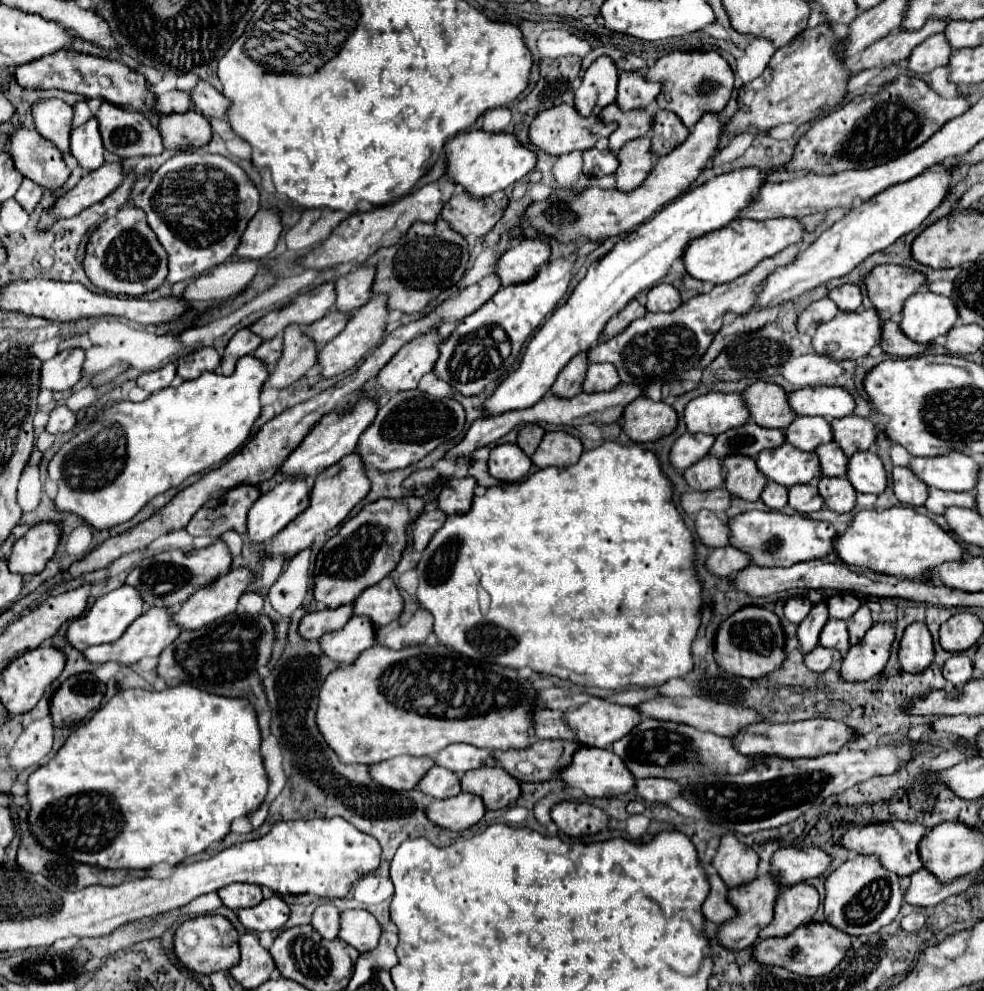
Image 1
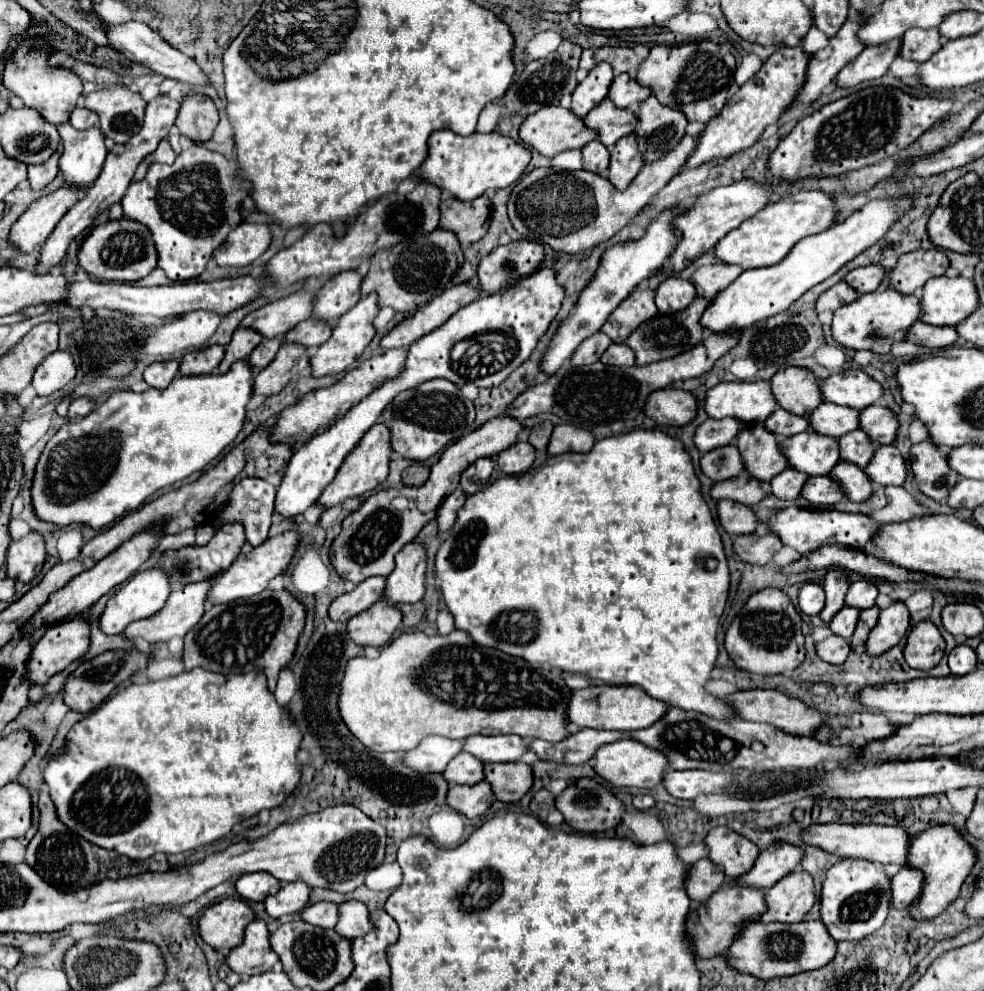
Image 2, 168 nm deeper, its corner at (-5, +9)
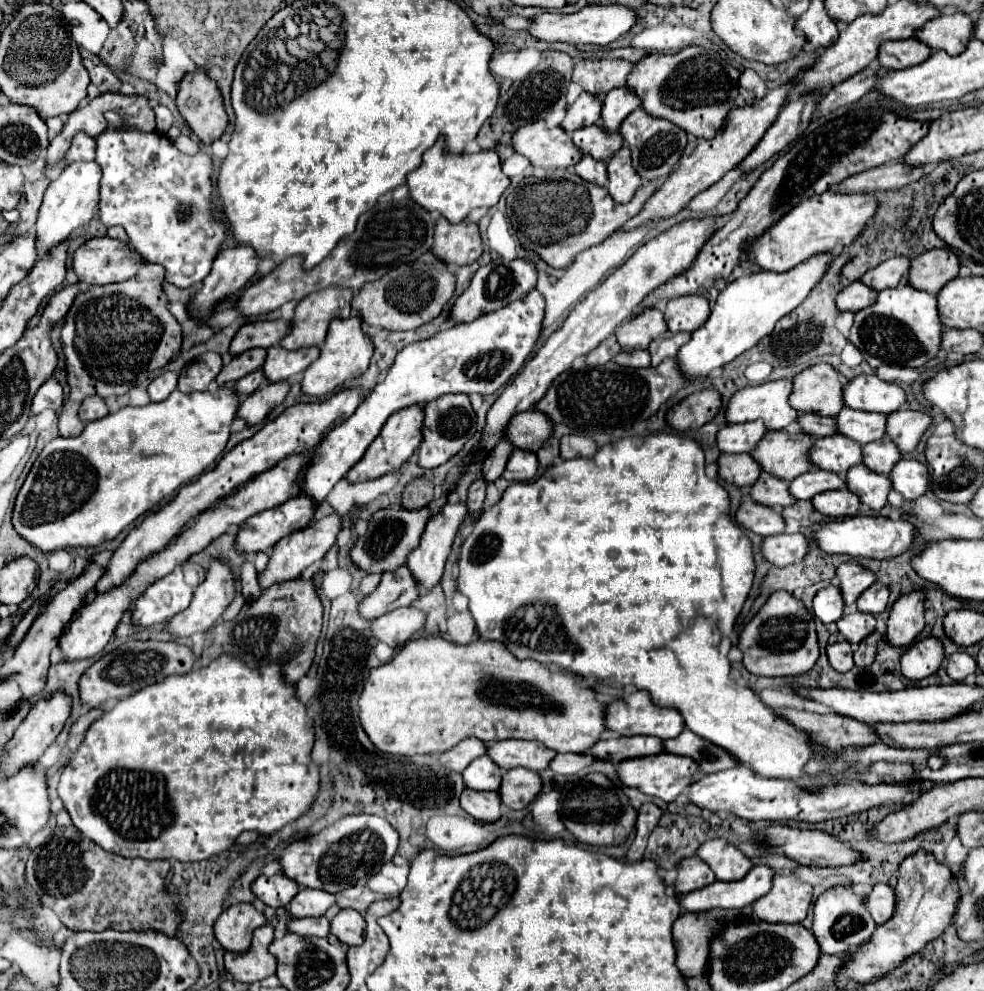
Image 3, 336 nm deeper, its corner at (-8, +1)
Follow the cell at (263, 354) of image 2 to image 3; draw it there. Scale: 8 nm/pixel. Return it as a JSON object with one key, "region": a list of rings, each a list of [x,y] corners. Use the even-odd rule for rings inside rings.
{"region":[[[255,371],[255,373],[245,375],[241,381],[237,381],[233,389],[235,389],[235,393],[237,393],[239,397],[247,397],[247,395],[251,395],[253,391],[257,391],[257,389],[263,385],[263,381],[265,381],[263,371]]]}

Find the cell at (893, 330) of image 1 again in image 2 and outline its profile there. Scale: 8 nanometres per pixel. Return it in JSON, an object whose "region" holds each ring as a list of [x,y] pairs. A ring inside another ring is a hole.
{"region":[[[916,321],[906,331],[906,341],[928,347],[928,349],[944,349],[958,341],[958,333],[954,327],[932,327]]]}

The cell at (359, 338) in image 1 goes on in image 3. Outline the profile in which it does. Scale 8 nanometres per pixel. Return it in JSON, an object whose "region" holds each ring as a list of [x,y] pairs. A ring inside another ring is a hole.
{"region":[[[351,315],[349,319],[333,319],[327,331],[325,343],[319,347],[321,355],[309,369],[303,373],[301,381],[301,393],[309,397],[323,397],[333,393],[337,387],[341,387],[347,379],[357,379],[363,375],[369,367],[369,359],[373,355],[373,343],[363,331],[363,321],[359,315]]]}

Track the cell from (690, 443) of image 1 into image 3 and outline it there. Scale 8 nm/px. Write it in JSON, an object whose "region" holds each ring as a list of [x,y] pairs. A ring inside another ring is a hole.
{"region":[[[761,421],[727,425],[717,435],[717,447],[723,453],[751,453],[765,435],[765,431],[767,429],[765,425],[761,425]]]}

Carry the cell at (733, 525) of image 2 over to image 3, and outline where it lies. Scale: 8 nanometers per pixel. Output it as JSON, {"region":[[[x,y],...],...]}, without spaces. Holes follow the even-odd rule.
{"region":[[[749,497],[743,499],[739,511],[737,511],[737,521],[747,529],[757,535],[769,537],[769,535],[779,535],[785,531],[785,519],[781,513],[777,513],[771,507],[759,505],[751,501]]]}

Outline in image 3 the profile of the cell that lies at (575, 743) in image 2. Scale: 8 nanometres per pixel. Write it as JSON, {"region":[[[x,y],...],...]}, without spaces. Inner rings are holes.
{"region":[[[635,735],[635,737],[617,737],[617,739],[599,741],[587,753],[593,753],[607,761],[623,761],[623,759],[645,757],[645,755],[655,755],[663,751],[665,751],[663,739]]]}

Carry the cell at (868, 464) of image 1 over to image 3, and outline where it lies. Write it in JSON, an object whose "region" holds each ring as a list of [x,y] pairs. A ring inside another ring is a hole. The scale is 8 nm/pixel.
{"region":[[[901,459],[889,479],[893,489],[903,493],[903,497],[909,501],[925,495],[929,489],[929,469],[915,459]]]}

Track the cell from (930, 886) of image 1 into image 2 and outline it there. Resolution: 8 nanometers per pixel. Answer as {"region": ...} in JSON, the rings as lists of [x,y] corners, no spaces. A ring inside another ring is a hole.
{"region":[[[902,867],[898,875],[892,877],[892,907],[908,909],[914,903],[924,887],[922,873],[912,867]]]}

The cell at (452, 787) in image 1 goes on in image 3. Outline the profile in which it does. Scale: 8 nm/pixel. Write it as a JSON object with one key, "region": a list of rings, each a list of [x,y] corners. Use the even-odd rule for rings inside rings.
{"region":[[[487,755],[479,757],[463,771],[465,785],[477,791],[497,791],[501,787],[501,779],[503,779],[503,769],[495,765],[493,759]]]}

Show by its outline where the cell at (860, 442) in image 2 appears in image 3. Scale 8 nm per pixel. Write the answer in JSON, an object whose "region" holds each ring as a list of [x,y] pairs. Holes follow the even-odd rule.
{"region":[[[889,437],[863,445],[863,465],[875,473],[889,475],[901,459],[903,459],[901,451]]]}

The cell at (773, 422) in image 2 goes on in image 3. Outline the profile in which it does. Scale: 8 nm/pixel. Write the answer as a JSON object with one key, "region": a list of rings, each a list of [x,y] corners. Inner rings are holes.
{"region":[[[799,413],[799,425],[805,433],[813,437],[827,437],[837,433],[837,421],[835,417],[821,417],[817,413]]]}

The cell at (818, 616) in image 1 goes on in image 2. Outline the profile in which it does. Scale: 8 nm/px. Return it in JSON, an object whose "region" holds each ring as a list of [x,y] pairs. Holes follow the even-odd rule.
{"region":[[[832,569],[828,571],[824,583],[822,583],[822,589],[826,593],[826,605],[824,609],[820,611],[820,619],[828,625],[830,619],[844,607],[844,595],[846,595],[846,589],[848,589],[848,575],[840,569]]]}

